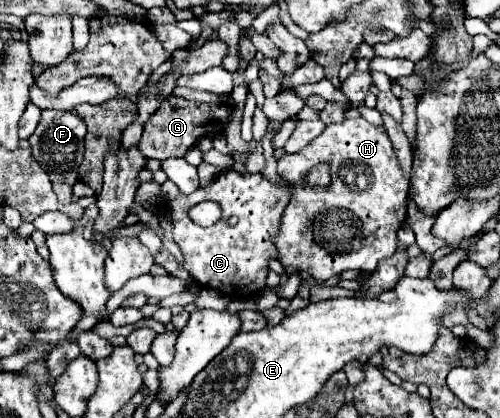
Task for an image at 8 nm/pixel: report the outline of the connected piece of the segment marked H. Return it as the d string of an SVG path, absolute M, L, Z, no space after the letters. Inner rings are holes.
M360 117L352 121L332 123L324 129L320 137L310 141L298 153L286 153L278 161L278 173L292 185L292 199L282 215L280 233L276 235L280 263L286 267L286 273L306 271L314 279L326 281L328 277L340 275L346 269L374 271L380 259L394 255L398 245L396 231L406 219L410 181L400 167L400 161L384 127L376 127ZM320 163L328 163L328 187L306 183L310 169ZM330 207L350 209L362 219L366 241L360 251L332 259L330 253L324 253L324 249L314 247L312 221L320 211L326 211Z

